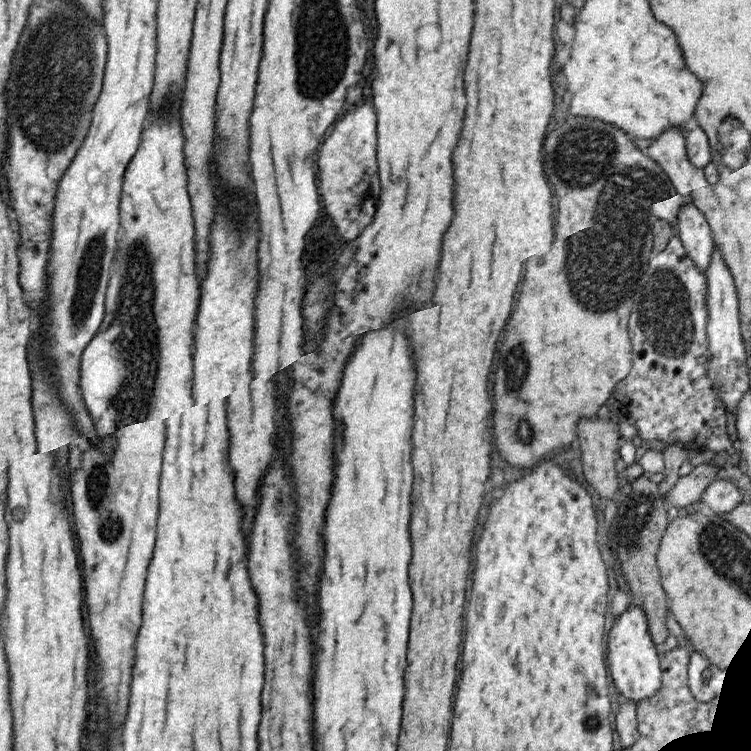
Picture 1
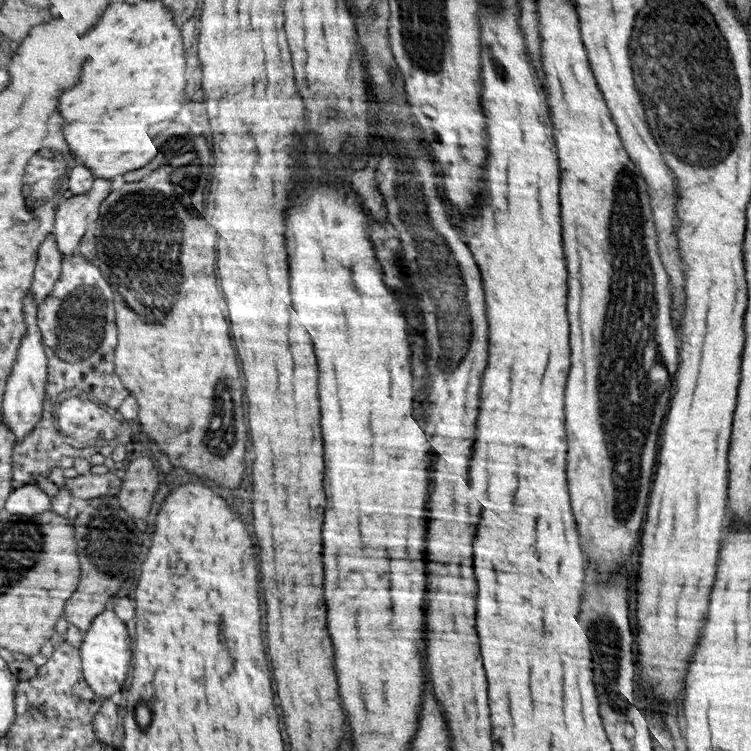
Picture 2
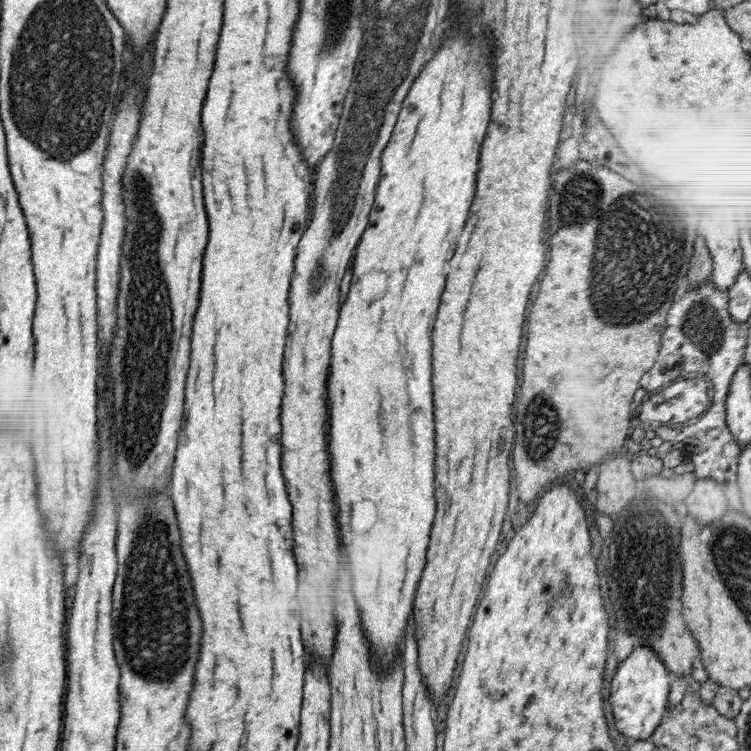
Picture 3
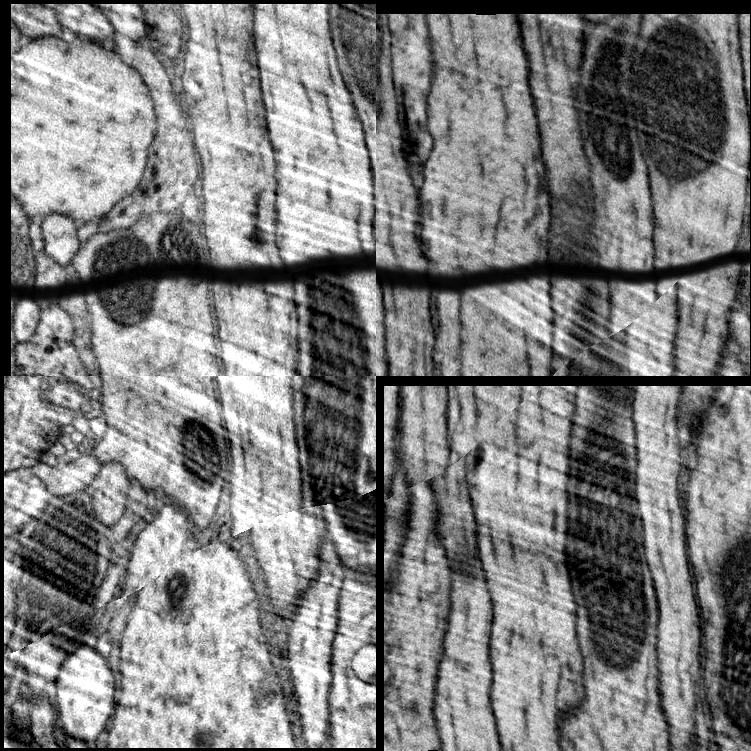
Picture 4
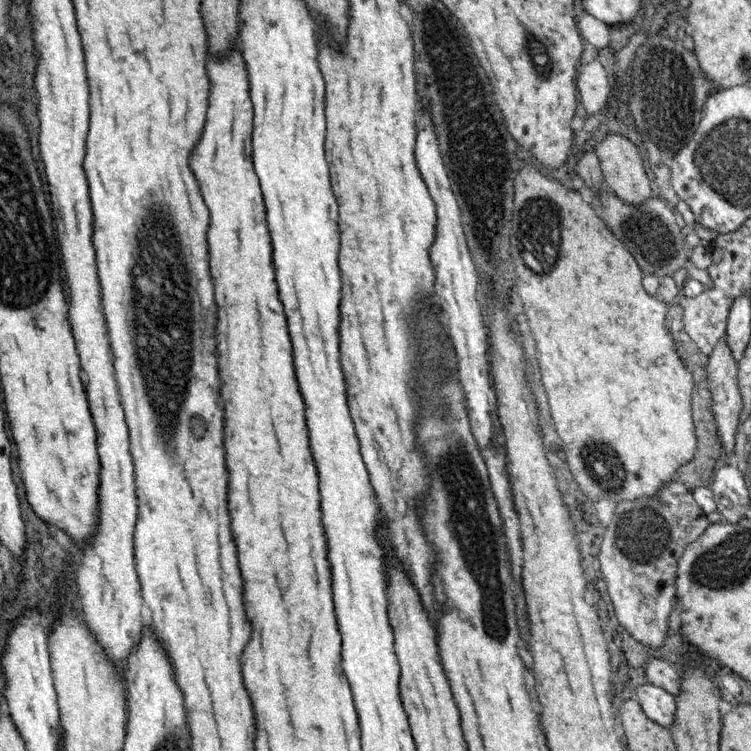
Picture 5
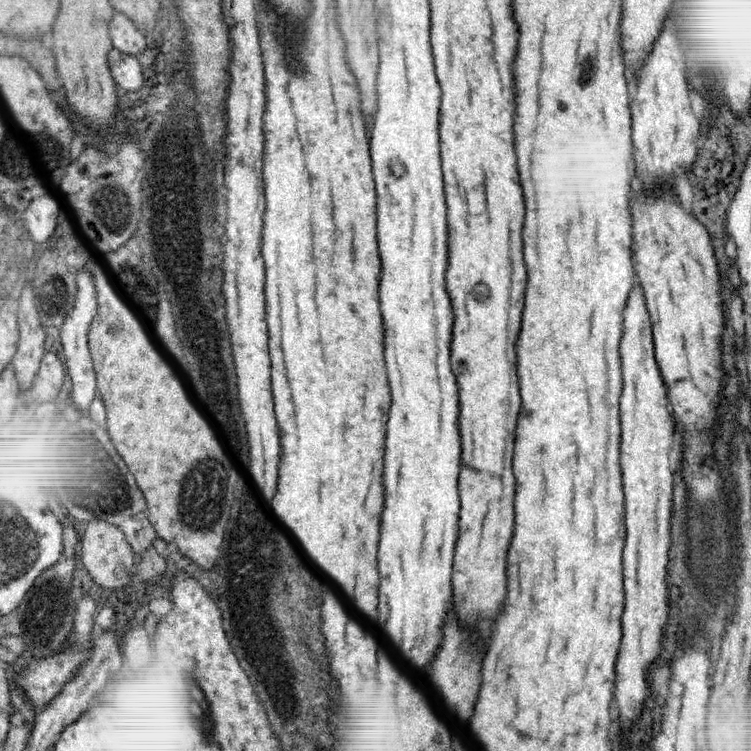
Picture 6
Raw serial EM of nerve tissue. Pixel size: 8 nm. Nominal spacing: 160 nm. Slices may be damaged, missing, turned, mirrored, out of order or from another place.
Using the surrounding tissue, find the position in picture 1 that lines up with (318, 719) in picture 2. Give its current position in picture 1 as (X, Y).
(414, 718)

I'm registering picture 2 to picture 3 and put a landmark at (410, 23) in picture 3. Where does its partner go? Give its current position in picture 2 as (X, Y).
(347, 0)

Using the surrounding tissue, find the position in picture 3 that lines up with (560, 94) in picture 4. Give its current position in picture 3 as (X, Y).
(184, 69)

